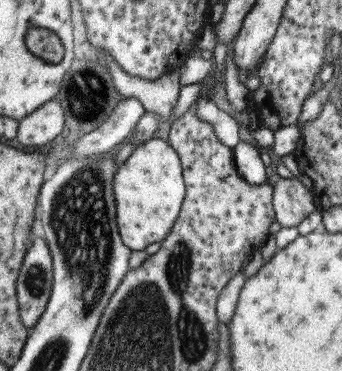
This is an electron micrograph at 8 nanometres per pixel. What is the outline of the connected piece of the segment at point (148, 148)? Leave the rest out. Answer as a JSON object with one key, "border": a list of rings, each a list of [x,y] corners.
{"border":[[[152,139],[138,146],[132,155],[120,165],[114,175],[115,217],[118,219],[120,235],[124,245],[134,251],[144,250],[148,243],[161,242],[174,226],[185,199],[185,183],[179,156],[168,142]]]}

